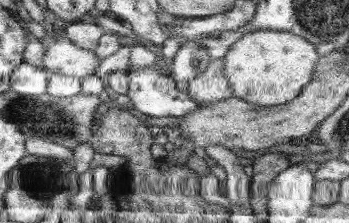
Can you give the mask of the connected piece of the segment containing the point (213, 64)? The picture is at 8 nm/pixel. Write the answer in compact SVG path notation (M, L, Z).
M212 59L205 70L192 79L187 95L196 103L215 103L232 96L231 88L223 76L223 59Z

